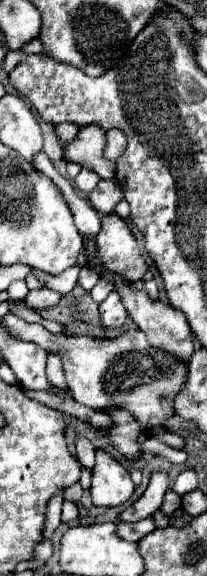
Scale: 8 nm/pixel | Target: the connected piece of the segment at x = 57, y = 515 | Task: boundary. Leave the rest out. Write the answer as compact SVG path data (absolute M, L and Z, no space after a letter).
M59 491L59 495L53 495L51 497L51 503L47 505L47 519L45 519L45 529L43 529L43 535L47 539L51 539L53 531L59 527L61 523L61 503L63 503L63 491Z

